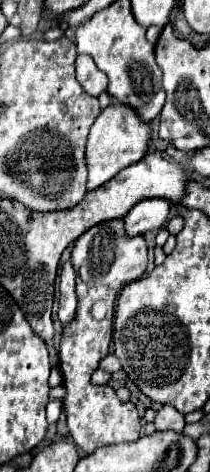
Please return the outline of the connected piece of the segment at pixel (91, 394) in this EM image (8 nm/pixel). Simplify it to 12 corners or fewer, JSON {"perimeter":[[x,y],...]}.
{"perimeter":[[122,219],[74,243],[78,307],[58,351],[84,453],[136,441],[140,415],[90,377],[110,351],[122,285],[146,271]]}

